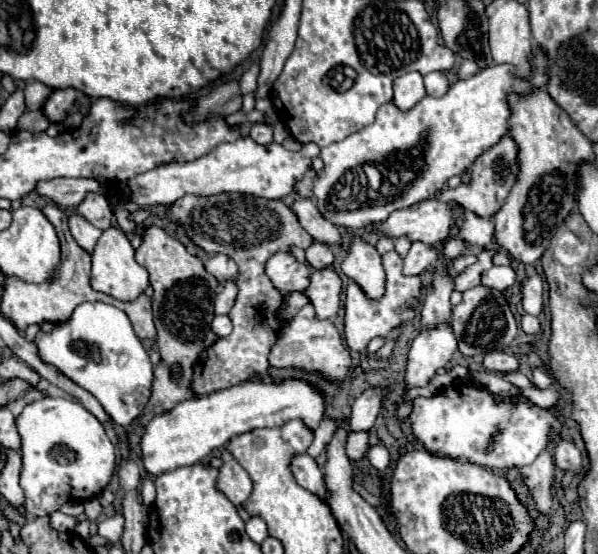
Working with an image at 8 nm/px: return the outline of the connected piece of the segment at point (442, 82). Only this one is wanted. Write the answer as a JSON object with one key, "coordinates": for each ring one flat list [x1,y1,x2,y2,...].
{"coordinates":[[427,73,425,75,425,89,427,89,427,95,431,97,441,97,447,93,449,89,449,79,445,77,445,73]]}

